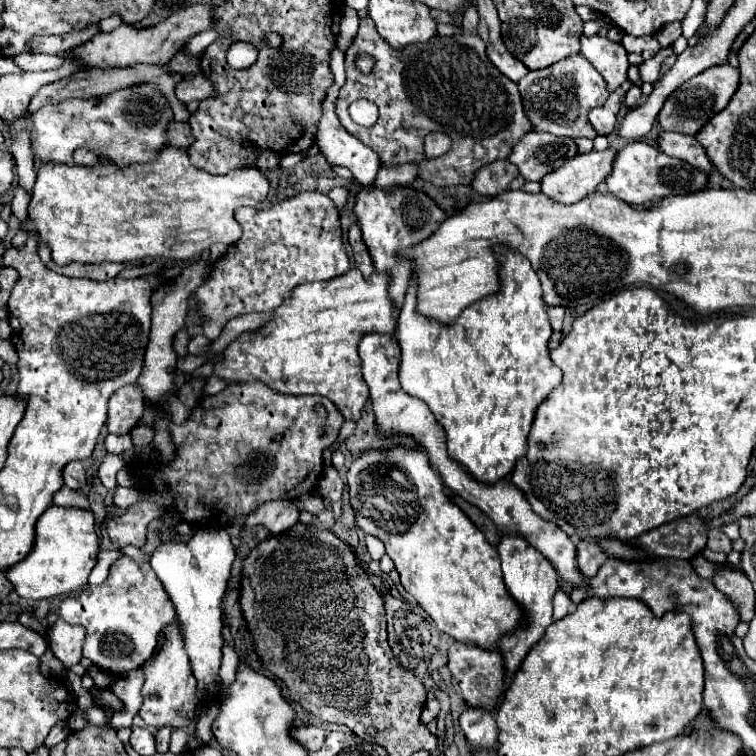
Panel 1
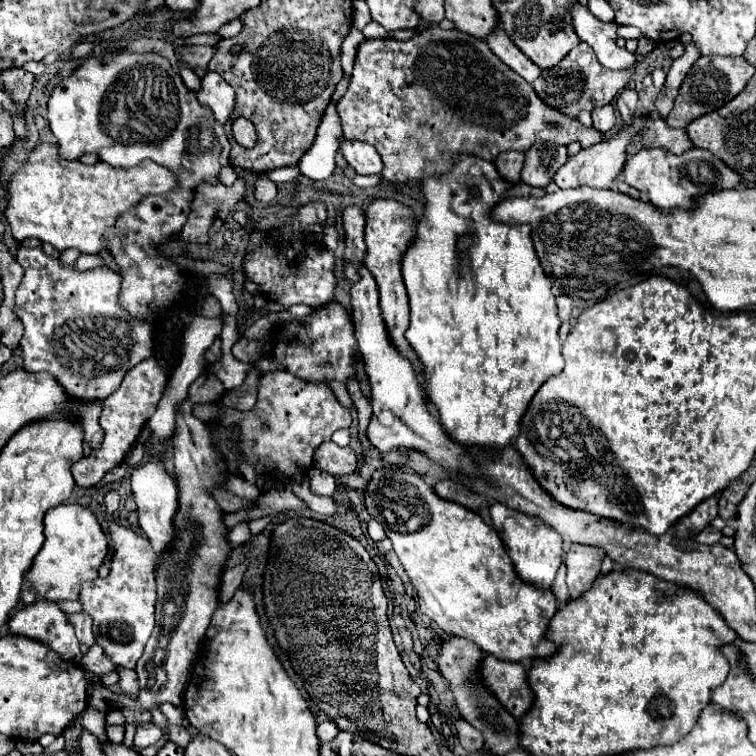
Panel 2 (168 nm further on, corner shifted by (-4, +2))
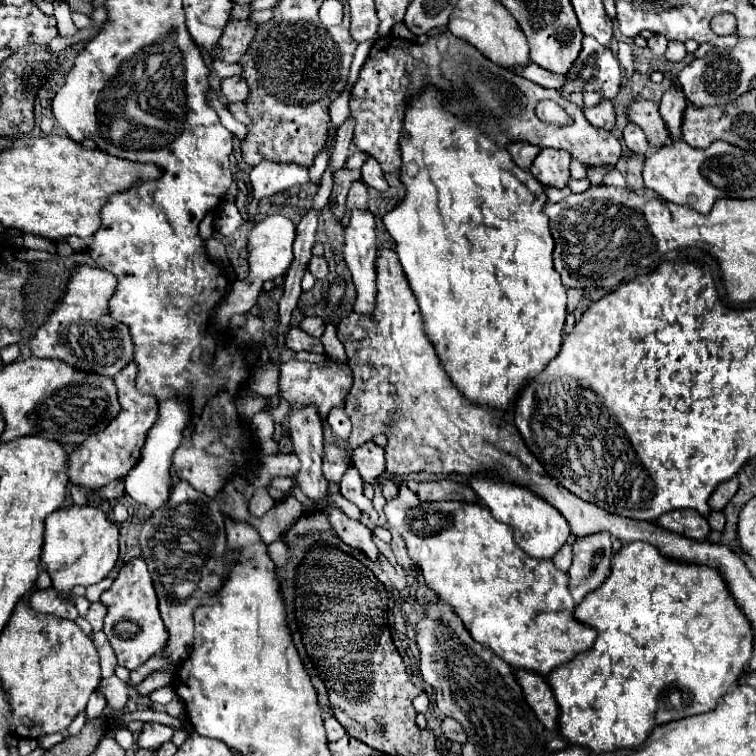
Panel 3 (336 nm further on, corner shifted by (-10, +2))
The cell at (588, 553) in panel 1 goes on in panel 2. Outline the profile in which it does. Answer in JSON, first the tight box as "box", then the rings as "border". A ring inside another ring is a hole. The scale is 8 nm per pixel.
{"box":[565,544,605,598],"border":[[[571,544],[569,552],[565,554],[567,586],[571,592],[571,598],[579,598],[593,586],[601,570],[603,556],[605,552],[601,552],[599,548]]]}

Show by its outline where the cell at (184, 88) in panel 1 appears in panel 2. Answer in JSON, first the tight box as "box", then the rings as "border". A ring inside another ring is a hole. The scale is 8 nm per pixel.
{"box":[197,72,235,124],"border":[[[207,72],[201,80],[201,88],[197,90],[197,100],[201,106],[211,108],[219,124],[225,124],[235,106],[235,92],[217,72]]]}

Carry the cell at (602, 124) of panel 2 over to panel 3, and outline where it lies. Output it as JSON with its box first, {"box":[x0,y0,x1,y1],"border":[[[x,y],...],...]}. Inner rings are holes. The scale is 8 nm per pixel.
{"box":[585,100,615,130],"border":[[[603,100],[601,104],[597,104],[593,108],[585,108],[585,118],[597,128],[611,130],[615,126],[615,112],[613,112],[613,106],[609,100]]]}

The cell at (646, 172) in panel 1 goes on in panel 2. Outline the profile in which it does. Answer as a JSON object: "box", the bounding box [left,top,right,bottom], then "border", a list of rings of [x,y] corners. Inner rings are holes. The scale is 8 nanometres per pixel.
{"box":[623,148,743,210],"border":[[[641,148],[637,154],[627,158],[623,166],[623,180],[639,192],[645,192],[649,202],[663,210],[691,208],[691,202],[697,194],[743,188],[741,176],[737,172],[717,160],[717,156],[713,156],[709,150],[701,148],[693,148],[681,156],[675,156],[665,148]]]}

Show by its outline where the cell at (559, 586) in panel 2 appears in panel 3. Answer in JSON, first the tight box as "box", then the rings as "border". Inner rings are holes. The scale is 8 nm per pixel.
{"box":[553,544,571,572],"border":[[[565,544],[563,548],[559,548],[559,552],[555,554],[553,562],[555,562],[555,566],[559,570],[565,570],[567,572],[569,566],[571,566],[571,544]]]}

